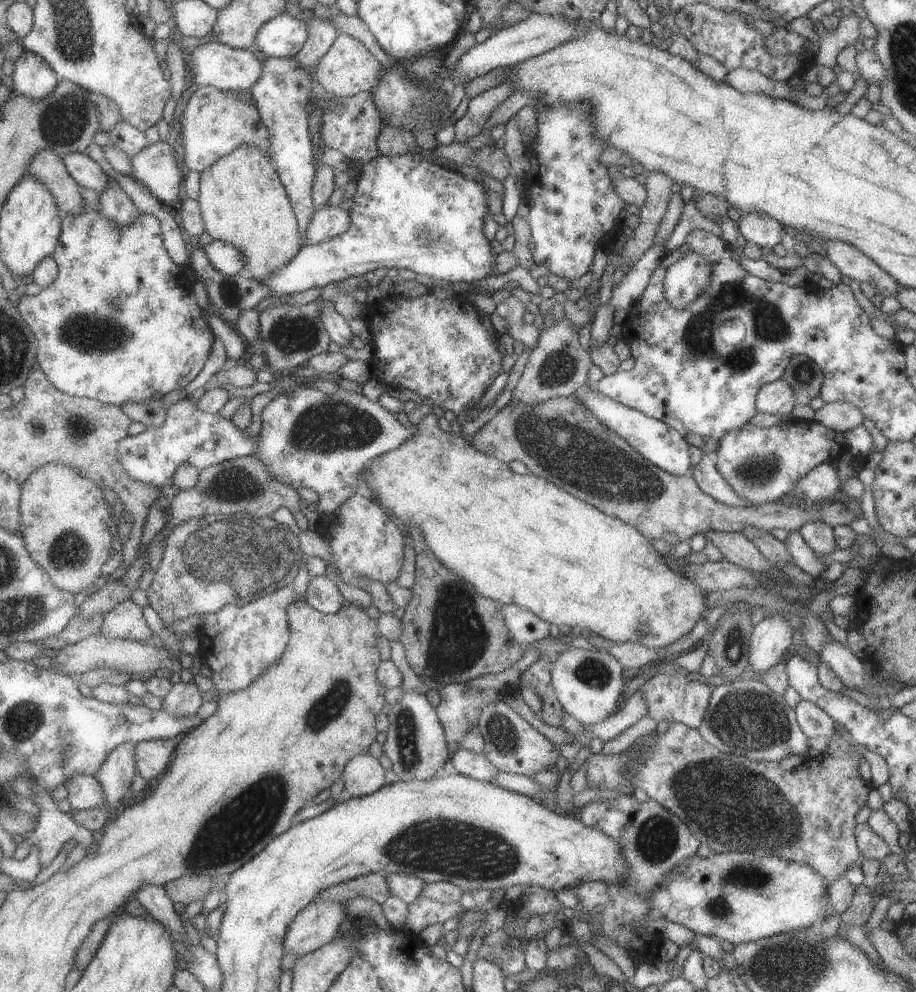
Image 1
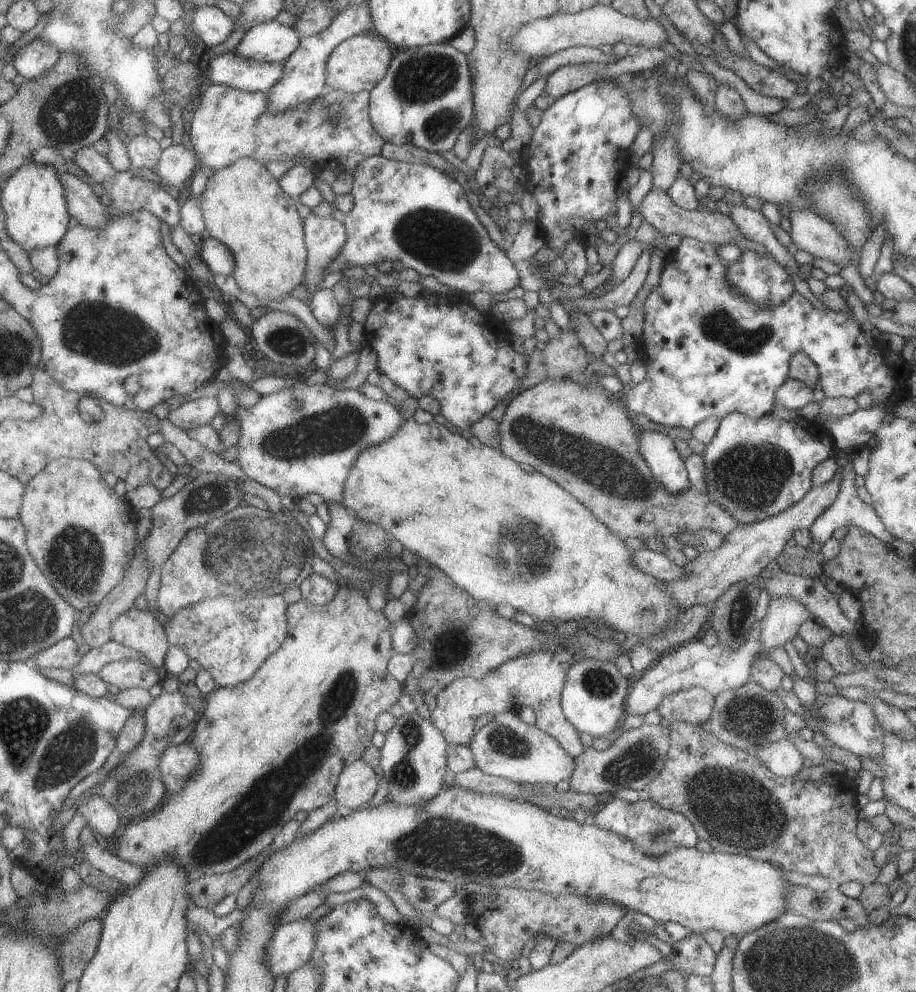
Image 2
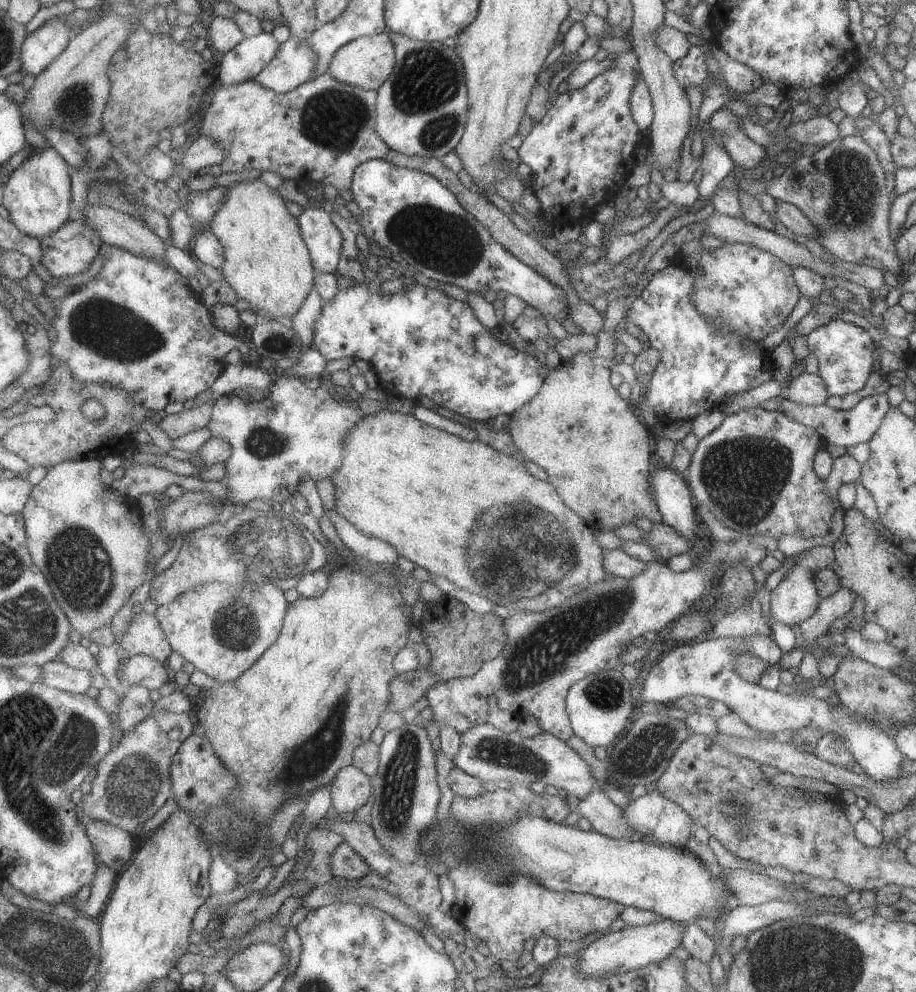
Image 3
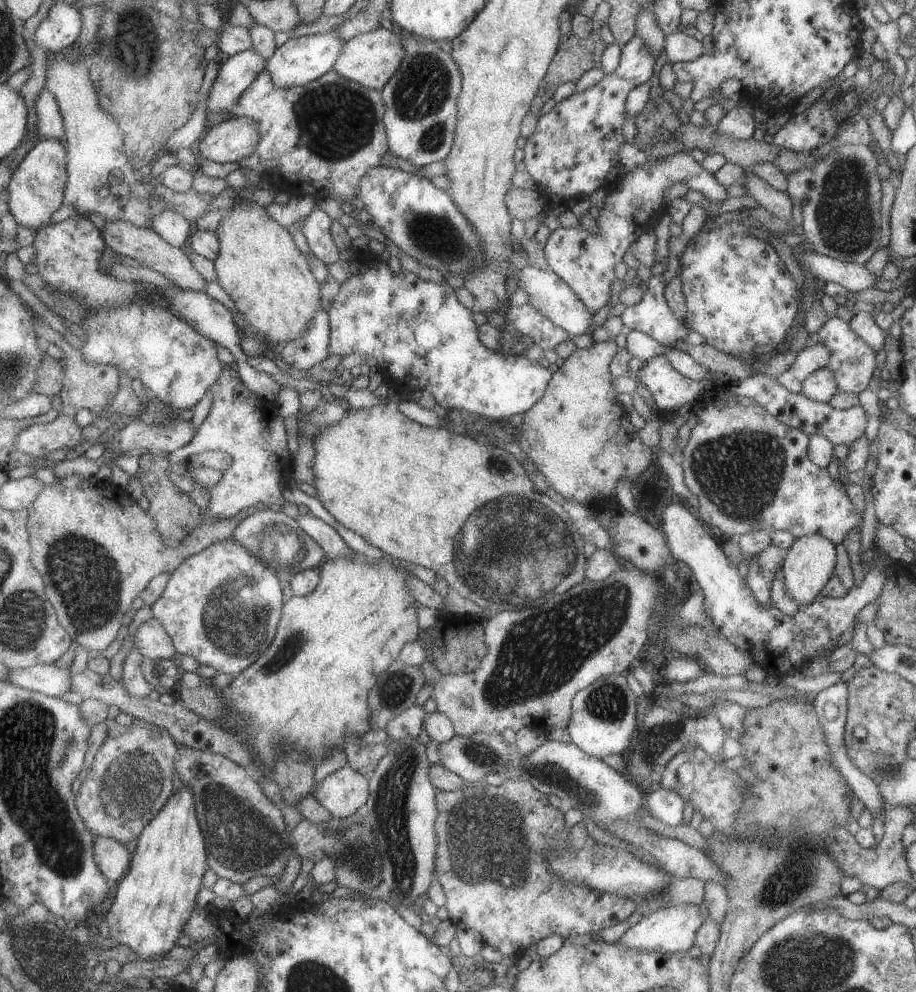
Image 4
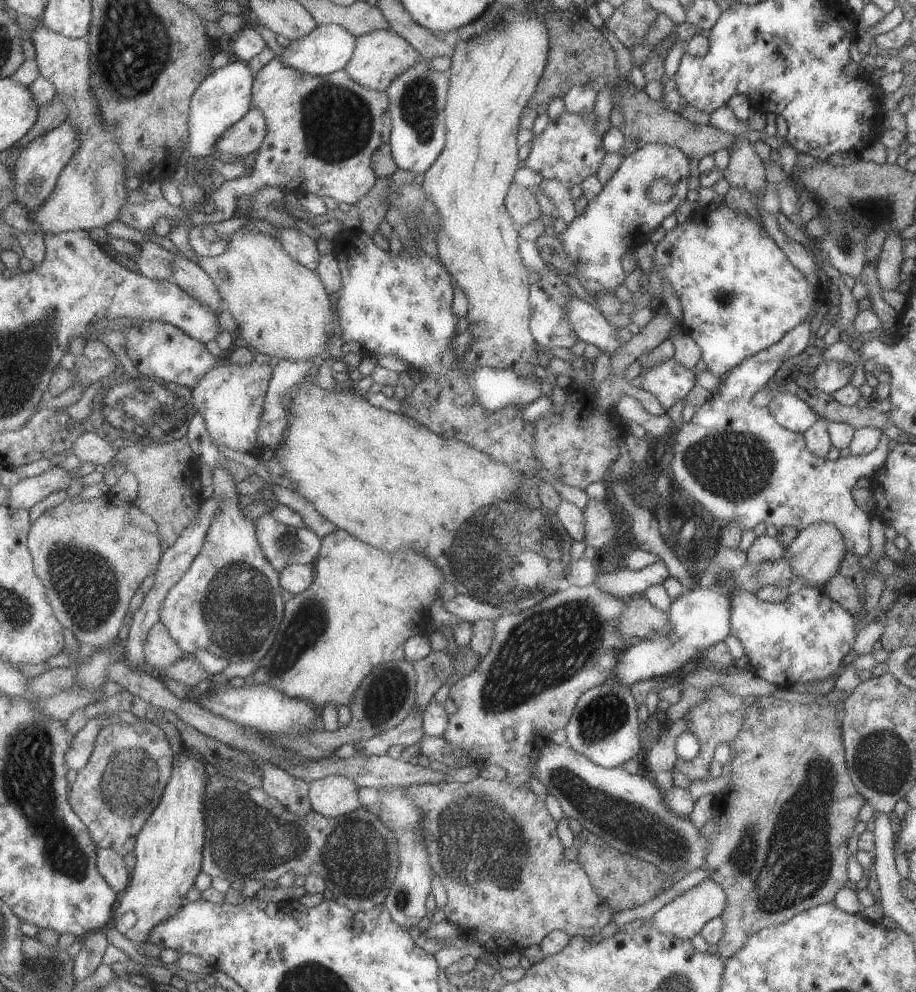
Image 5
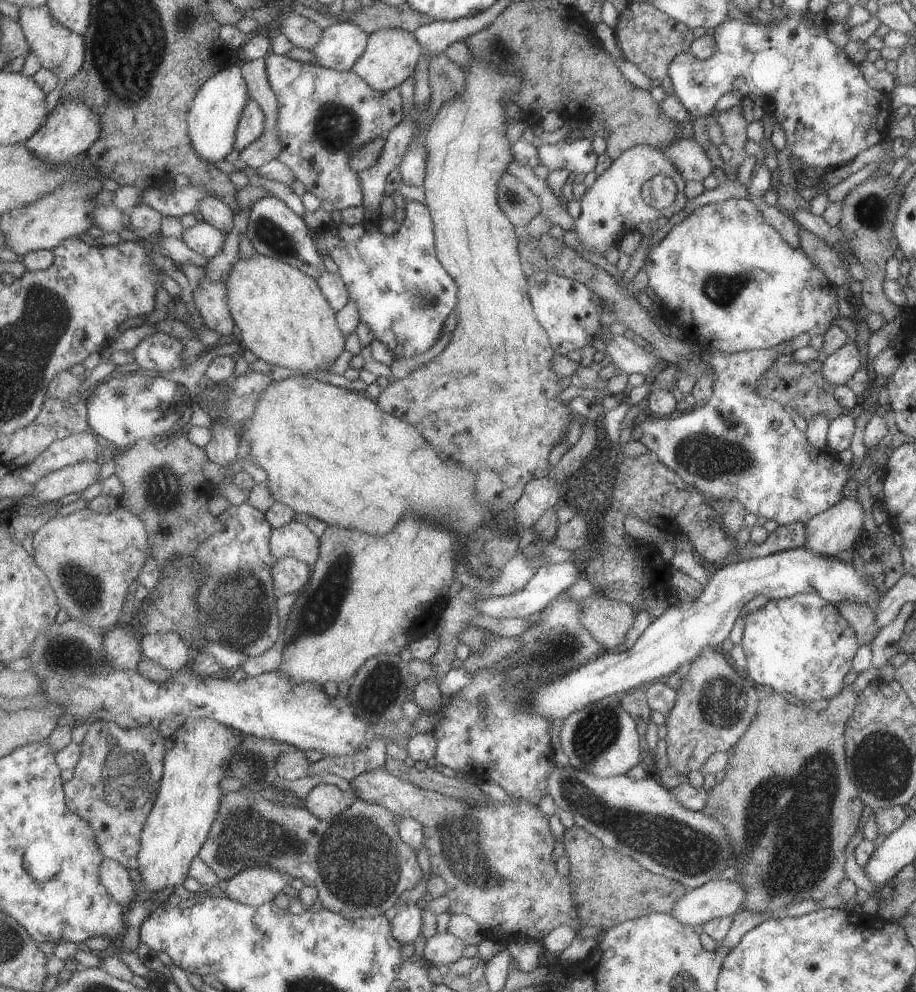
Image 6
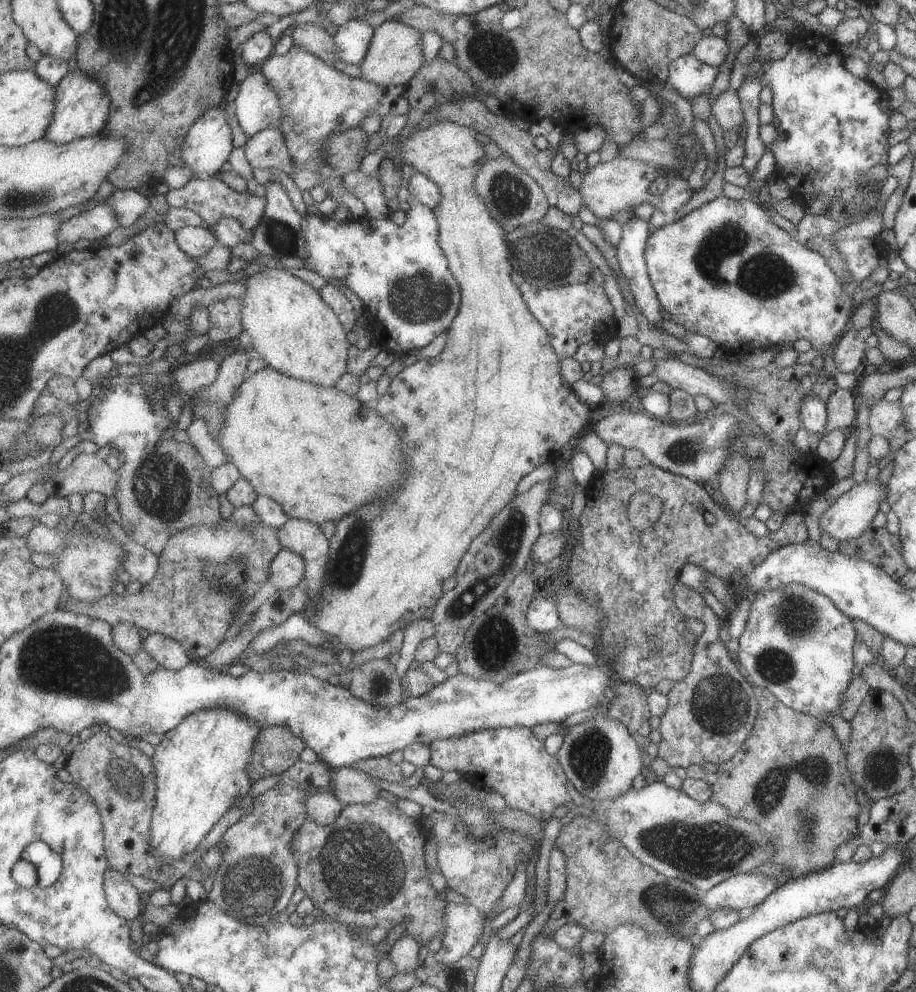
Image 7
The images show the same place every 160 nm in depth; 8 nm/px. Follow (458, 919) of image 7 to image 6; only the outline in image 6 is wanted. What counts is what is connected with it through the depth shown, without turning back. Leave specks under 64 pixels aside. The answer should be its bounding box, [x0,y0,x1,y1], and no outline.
[422,932,465,966]

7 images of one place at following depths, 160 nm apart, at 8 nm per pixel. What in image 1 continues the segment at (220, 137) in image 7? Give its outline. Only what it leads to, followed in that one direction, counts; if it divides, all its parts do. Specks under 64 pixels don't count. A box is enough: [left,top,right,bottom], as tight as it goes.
[256,12,309,59]

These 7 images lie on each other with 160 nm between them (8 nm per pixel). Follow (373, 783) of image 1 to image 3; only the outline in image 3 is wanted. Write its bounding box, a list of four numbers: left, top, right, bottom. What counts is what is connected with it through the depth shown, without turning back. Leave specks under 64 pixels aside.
[330,764,374,813]

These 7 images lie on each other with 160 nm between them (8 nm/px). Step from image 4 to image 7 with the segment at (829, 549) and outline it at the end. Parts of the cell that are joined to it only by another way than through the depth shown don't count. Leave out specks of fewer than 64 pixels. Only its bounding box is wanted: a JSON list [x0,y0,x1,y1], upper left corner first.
[819,480,887,542]

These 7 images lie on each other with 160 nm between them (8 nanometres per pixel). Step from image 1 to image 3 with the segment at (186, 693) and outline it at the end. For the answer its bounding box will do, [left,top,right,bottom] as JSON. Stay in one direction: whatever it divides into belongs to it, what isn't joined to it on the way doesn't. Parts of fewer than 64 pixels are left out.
[79,710,193,834]

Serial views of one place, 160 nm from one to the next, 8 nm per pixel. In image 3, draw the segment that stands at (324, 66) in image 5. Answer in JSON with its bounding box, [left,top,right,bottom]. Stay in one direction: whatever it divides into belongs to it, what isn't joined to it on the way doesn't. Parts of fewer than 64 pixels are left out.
[255,36,320,93]

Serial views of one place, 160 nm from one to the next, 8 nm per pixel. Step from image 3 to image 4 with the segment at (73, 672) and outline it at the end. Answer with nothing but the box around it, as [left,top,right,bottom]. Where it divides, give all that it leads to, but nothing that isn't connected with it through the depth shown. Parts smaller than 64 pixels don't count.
[7,665,72,697]

